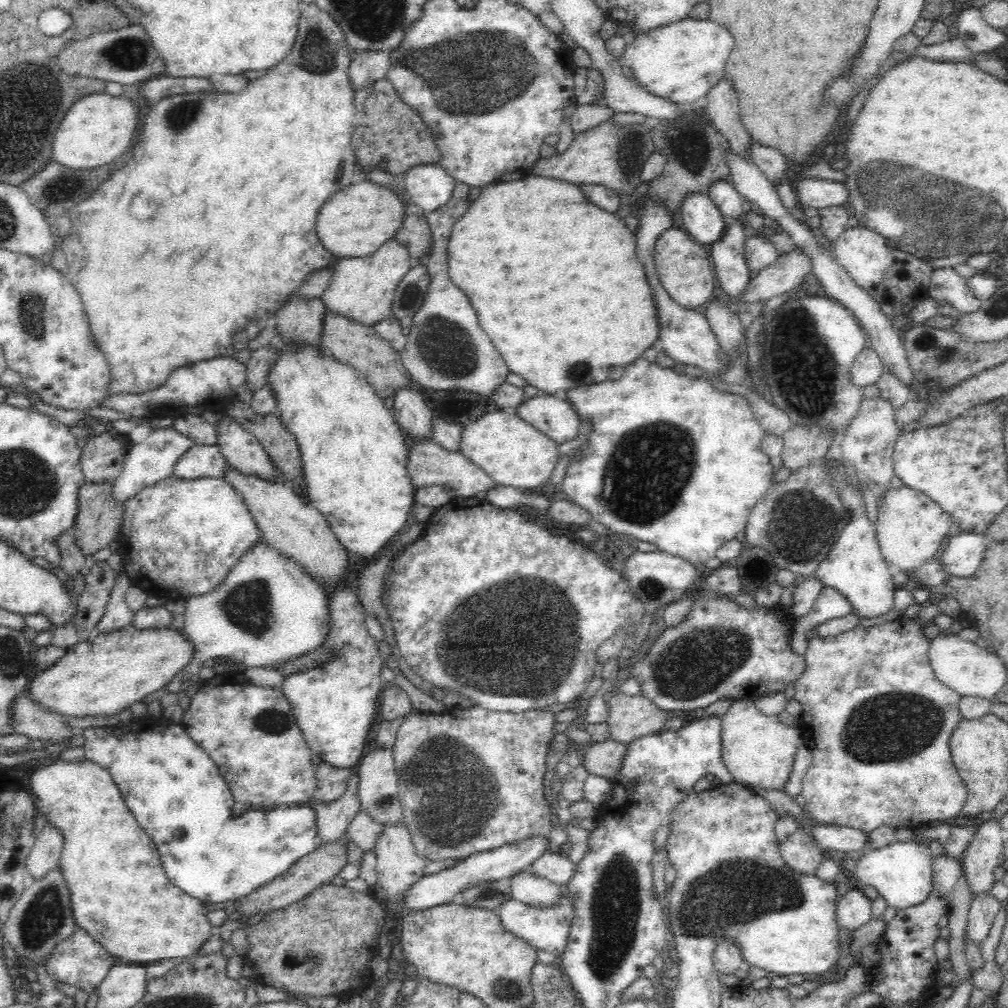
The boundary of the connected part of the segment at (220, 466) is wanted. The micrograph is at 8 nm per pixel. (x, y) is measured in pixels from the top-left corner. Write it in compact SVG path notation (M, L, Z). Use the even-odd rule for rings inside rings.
M194 444L174 465L172 475L181 479L220 478L228 468L217 445Z

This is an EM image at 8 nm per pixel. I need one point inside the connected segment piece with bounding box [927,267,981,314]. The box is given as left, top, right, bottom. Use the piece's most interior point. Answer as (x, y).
(946, 284)

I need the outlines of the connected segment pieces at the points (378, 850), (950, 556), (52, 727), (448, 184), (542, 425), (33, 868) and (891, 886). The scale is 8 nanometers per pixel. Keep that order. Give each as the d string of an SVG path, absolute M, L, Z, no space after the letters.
M403 822L382 824L382 832L380 832L372 851L377 857L376 884L380 887L380 893L387 897L388 901L398 903L405 896L403 893L424 875L423 869L426 860L416 857L410 831Z
M955 530L945 541L938 558L948 576L969 577L980 568L988 543L984 533Z
M20 695L10 704L12 732L46 743L62 742L66 736L71 736L72 730L66 725L68 720L68 717L36 705L29 696Z
M416 165L406 171L404 192L423 212L432 212L450 200L455 182L440 165Z
M552 395L536 396L522 402L516 415L557 445L572 441L579 434L581 420L573 404Z
M46 825L35 838L32 850L29 852L25 868L29 880L42 880L46 874L59 868L64 839L62 833L54 825Z
M894 841L888 846L870 849L866 854L858 855L856 860L849 872L854 885L874 887L887 907L896 911L924 903L933 890L934 864L923 841Z

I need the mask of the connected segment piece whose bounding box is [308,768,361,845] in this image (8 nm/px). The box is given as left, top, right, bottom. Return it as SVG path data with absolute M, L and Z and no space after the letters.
M352 768L347 789L340 798L332 802L310 800L308 804L313 807L316 815L317 838L319 845L336 842L346 837L349 822L354 820L356 810L361 808L358 800L358 775Z

